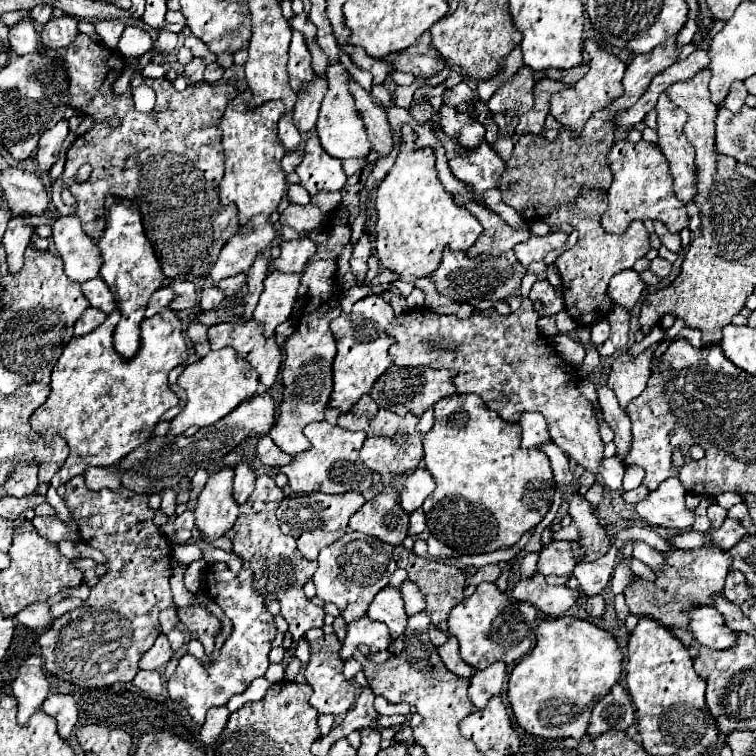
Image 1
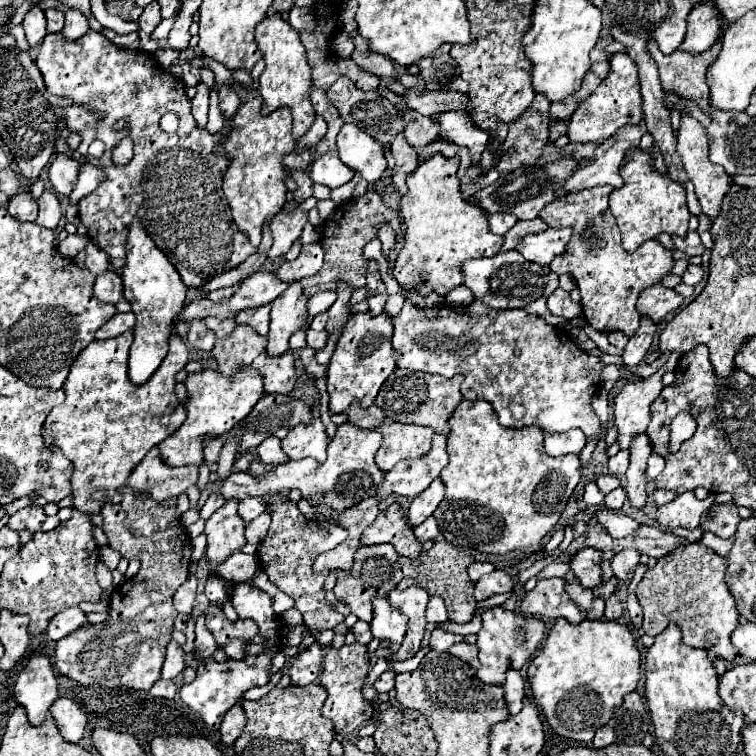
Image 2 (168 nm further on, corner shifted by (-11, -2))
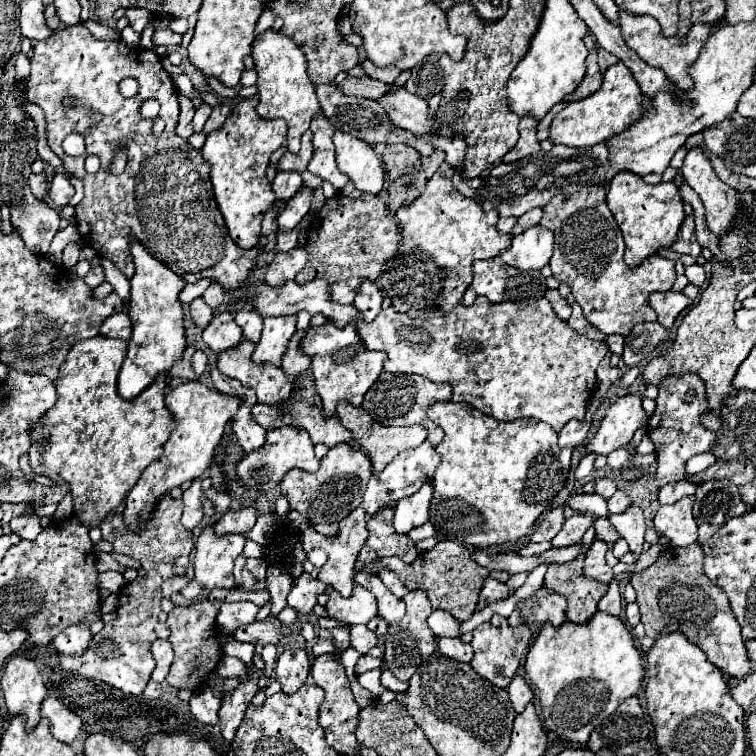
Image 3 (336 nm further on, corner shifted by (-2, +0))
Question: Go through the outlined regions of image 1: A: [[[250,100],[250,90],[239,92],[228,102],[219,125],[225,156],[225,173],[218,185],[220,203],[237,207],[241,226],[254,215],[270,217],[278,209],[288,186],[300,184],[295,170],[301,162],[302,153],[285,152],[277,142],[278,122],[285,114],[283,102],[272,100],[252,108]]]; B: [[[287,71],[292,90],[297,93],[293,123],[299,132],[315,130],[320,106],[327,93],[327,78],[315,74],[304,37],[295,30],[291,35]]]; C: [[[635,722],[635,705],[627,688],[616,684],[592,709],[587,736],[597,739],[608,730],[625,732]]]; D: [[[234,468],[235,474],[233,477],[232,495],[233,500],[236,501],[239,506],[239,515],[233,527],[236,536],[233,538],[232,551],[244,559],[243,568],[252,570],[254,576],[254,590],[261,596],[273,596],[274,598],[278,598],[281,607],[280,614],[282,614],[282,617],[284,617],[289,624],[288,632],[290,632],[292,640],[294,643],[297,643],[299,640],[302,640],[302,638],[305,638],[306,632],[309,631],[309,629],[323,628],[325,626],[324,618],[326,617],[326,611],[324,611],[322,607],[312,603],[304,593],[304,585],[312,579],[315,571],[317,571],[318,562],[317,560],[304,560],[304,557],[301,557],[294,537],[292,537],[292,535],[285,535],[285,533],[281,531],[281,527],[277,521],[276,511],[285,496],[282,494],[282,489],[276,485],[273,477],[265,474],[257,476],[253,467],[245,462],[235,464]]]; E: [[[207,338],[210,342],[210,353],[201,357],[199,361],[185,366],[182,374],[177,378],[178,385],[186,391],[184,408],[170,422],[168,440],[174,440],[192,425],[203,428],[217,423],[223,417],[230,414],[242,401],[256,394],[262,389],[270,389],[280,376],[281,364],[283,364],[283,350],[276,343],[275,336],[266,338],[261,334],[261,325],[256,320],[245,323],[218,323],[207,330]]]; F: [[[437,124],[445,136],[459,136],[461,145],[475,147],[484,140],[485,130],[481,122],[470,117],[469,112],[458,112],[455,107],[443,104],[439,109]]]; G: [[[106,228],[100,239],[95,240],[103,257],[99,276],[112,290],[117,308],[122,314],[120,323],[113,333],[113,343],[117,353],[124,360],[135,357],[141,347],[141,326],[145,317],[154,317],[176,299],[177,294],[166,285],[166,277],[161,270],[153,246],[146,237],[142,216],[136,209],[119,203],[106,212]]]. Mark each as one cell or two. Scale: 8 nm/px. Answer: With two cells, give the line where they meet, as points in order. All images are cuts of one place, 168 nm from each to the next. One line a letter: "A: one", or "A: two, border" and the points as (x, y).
A: two, border (285, 152), (280, 159), (280, 165), (288, 185)
B: two, border (317, 76), (312, 80), (306, 81), (297, 94)
C: one
D: two, border (257, 476), (249, 496), (242, 504), (238, 505)
E: two, border (211, 350), (223, 346), (233, 348), (256, 372), (260, 387)
F: one
G: two, border (165, 285), (162, 285), (150, 297), (144, 312), (145, 316)

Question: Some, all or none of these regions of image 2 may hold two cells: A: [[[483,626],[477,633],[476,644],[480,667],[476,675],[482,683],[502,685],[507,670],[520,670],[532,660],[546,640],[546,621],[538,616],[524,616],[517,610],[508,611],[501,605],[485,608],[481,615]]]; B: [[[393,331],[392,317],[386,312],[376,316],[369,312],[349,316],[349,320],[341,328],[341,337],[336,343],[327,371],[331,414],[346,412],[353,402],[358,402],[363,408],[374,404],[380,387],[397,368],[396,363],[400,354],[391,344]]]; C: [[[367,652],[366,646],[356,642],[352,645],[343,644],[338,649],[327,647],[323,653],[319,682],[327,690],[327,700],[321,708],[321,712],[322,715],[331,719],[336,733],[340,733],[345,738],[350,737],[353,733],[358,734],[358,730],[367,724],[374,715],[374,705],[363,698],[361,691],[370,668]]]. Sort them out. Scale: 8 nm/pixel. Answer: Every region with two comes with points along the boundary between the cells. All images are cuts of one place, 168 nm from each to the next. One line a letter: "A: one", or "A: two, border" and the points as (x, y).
A: one
B: one
C: one

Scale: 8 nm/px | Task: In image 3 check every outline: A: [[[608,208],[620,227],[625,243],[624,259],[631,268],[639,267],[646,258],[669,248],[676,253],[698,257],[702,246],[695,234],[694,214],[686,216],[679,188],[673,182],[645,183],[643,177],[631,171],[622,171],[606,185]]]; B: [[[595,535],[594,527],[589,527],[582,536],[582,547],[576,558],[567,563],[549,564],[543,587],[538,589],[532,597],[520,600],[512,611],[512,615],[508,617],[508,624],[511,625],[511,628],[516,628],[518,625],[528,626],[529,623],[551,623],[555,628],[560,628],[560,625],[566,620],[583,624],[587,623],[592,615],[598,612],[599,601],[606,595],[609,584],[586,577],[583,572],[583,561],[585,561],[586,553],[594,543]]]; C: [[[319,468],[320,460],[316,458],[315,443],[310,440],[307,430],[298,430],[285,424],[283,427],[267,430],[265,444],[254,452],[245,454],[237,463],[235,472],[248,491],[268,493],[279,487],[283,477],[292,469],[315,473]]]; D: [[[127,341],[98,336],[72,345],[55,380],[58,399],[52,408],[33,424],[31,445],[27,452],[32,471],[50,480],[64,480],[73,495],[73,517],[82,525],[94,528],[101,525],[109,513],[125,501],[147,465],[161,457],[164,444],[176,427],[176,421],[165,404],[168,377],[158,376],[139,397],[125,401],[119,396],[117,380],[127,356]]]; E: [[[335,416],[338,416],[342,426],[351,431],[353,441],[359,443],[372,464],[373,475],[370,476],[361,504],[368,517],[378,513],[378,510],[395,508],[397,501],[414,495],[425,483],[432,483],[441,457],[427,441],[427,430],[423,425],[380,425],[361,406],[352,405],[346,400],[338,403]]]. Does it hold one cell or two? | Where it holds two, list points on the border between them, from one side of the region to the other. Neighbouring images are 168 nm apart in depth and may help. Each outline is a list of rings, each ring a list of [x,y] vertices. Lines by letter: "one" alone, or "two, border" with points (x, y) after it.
A: two, border (687, 216), (677, 230), (675, 241), (668, 247)
B: two, border (543, 587), (557, 592), (564, 597), (566, 601), (564, 614), (567, 619)
C: one
D: one
E: two, border (426, 441), (424, 440), (416, 446), (402, 450), (381, 470), (373, 472)

